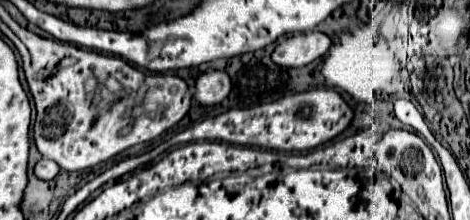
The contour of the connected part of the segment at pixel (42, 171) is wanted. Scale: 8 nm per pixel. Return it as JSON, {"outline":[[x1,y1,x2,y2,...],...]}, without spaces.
{"outline":[[42,158,36,166,34,166,34,174,40,178,40,180,52,180,56,174,58,174,58,164,48,160,48,158]]}

